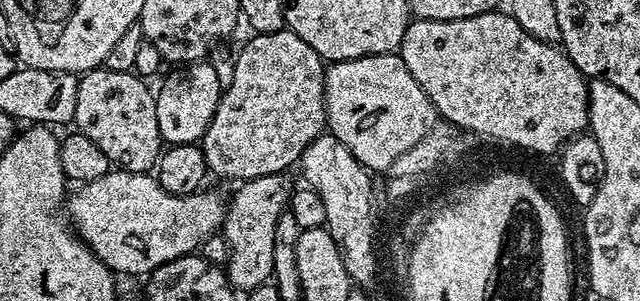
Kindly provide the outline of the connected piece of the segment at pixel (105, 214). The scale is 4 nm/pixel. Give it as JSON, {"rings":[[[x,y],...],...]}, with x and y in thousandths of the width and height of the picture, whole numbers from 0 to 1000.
{"rings":[[[172,565],[161,591],[148,591],[139,611],[128,611],[120,641],[105,664],[106,728],[122,787],[139,814],[180,910],[231,920],[248,884],[281,850],[306,841],[320,797],[341,781],[352,741],[353,668],[344,664],[333,638],[309,631],[295,651],[275,651],[252,615],[244,581],[233,571],[191,571]]]}

